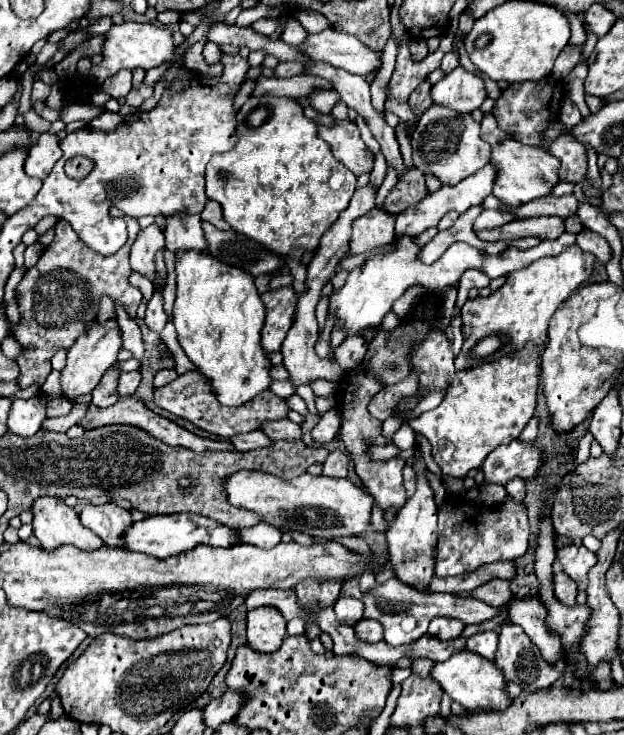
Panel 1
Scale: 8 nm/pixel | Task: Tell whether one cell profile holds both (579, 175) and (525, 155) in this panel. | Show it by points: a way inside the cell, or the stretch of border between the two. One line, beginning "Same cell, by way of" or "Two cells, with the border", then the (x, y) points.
Two cells, with the border (545, 146), (547, 152), (550, 152), (553, 156), (556, 156), (560, 160), (560, 181)

